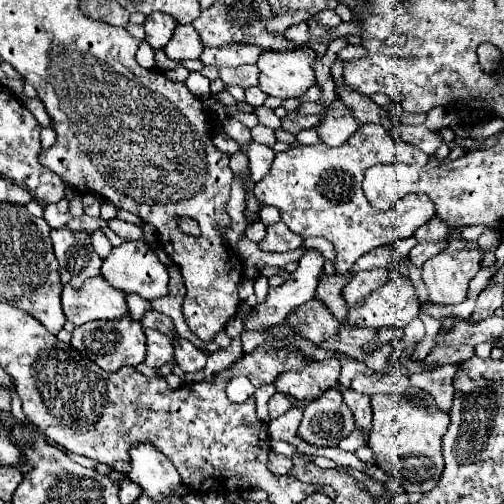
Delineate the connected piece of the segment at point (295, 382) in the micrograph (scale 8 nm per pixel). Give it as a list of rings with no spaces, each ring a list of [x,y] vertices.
[[[330,357],[324,361],[312,361],[302,371],[290,369],[282,373],[274,381],[274,385],[276,385],[276,391],[288,397],[306,401],[306,399],[316,399],[326,389],[338,385],[338,377],[340,377],[340,361]]]

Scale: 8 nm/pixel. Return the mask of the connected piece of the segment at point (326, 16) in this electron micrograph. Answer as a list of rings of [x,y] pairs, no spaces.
[[[324,9],[324,11],[320,11],[320,13],[318,13],[314,19],[316,19],[320,25],[328,27],[328,29],[332,29],[332,27],[340,25],[340,17],[338,17],[334,11],[330,11],[330,9]]]

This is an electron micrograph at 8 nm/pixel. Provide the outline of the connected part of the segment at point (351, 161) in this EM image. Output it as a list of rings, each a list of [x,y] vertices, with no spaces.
[[[364,123],[340,147],[328,147],[324,143],[318,143],[318,145],[298,145],[298,147],[286,149],[282,153],[276,153],[268,175],[264,175],[264,179],[260,183],[256,183],[254,195],[262,205],[278,207],[282,211],[282,221],[294,233],[302,235],[302,239],[324,237],[324,239],[332,241],[334,249],[338,253],[334,267],[338,273],[346,273],[346,269],[350,269],[368,251],[380,247],[380,245],[386,245],[386,243],[396,243],[400,239],[412,237],[418,227],[426,225],[436,215],[434,203],[424,195],[408,195],[396,205],[396,209],[392,209],[392,213],[376,213],[368,205],[360,183],[362,183],[364,171],[378,163],[408,163],[414,167],[422,167],[428,163],[428,155],[422,153],[414,145],[394,141],[384,127],[374,125],[374,123]]]

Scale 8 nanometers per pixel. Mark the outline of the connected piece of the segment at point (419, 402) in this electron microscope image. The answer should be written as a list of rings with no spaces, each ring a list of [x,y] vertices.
[[[418,387],[408,389],[404,395],[372,395],[370,405],[374,413],[370,449],[380,469],[394,479],[406,479],[406,485],[414,483],[416,493],[434,489],[444,471],[442,437],[450,425],[450,417],[436,407],[432,395]]]

